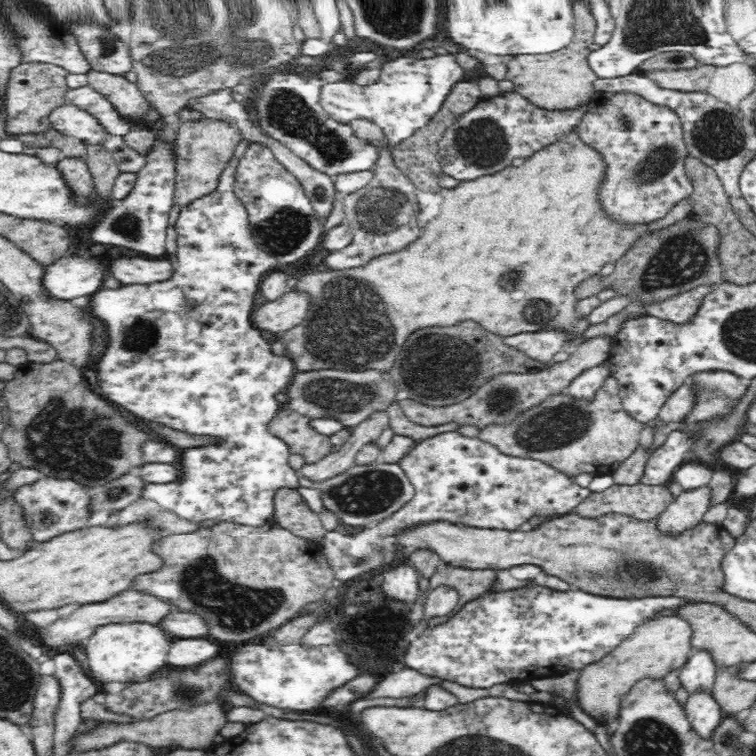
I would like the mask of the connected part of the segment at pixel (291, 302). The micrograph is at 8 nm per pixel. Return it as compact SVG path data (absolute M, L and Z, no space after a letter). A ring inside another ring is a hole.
M294 289L278 300L266 302L254 312L252 317L255 327L260 331L278 334L304 322L309 309L308 294Z

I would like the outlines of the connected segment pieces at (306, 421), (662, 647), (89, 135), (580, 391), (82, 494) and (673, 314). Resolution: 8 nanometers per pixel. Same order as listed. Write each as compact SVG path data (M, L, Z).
M282 407L281 411L268 423L268 432L281 440L289 447L290 454L300 454L303 456L304 464L312 464L322 460L334 451L334 446L330 443L330 436L316 432L312 428L312 419L294 412L288 408Z
M676 615L644 621L644 624L636 627L628 639L618 645L611 654L588 665L579 674L574 693L579 708L600 724L615 722L616 712L620 712L622 697L630 692L633 684L645 677L663 681L668 674L680 670L688 662L690 653L694 650L690 636L690 624Z
M64 103L55 108L48 120L52 130L80 139L85 144L102 143L108 136L94 116L74 105Z
M608 362L600 363L576 377L563 392L571 397L576 397L576 399L592 401L597 390L600 390L600 387L610 375L611 365Z
M44 477L32 484L19 488L15 493L15 501L22 509L24 520L32 538L36 543L43 543L55 536L82 529L86 526L90 512L90 494L88 488L84 488L75 480L59 477Z
M710 285L697 286L690 288L688 292L666 298L665 301L644 305L644 309L649 315L656 318L684 324L684 320L692 320L692 312L696 312L696 304L700 304L700 300L704 301L708 294L714 294L713 290L714 288Z

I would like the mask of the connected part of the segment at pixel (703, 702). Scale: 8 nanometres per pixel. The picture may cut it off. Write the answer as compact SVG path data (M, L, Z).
M708 691L691 694L686 702L685 714L694 732L704 740L712 740L713 732L724 718L724 713Z

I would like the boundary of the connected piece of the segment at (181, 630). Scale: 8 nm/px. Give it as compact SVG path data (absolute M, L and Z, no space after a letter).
M176 612L176 614L168 614L158 625L164 632L176 638L210 638L206 636L208 629L206 622L190 612Z

